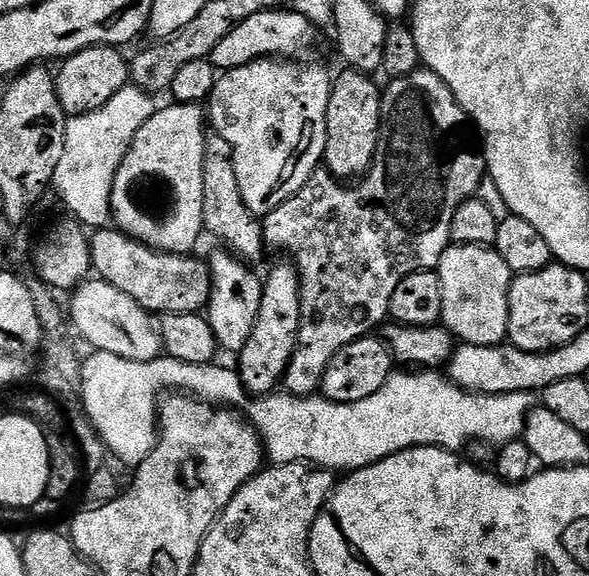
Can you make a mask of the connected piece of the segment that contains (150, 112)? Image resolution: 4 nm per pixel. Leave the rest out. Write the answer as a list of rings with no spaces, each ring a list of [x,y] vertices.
[[[129,82],[117,90],[117,94],[113,94],[105,106],[68,119],[65,151],[55,171],[53,188],[63,195],[63,204],[71,211],[68,213],[88,229],[98,230],[112,223],[111,199],[115,172],[141,126],[153,118],[157,109],[155,100],[152,93]]]

